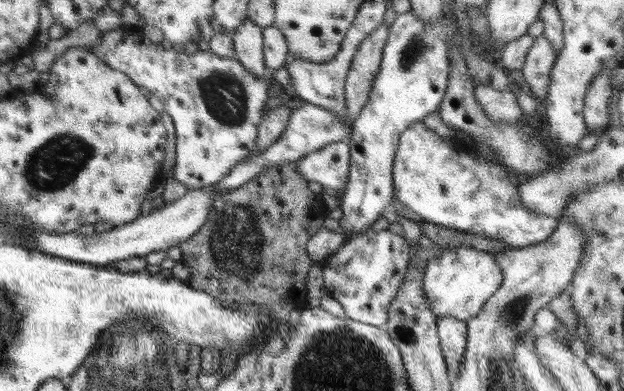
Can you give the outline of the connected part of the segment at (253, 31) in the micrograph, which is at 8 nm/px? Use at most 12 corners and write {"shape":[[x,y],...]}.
{"shape":[[247,18],[232,34],[235,58],[265,76],[262,28]]}

